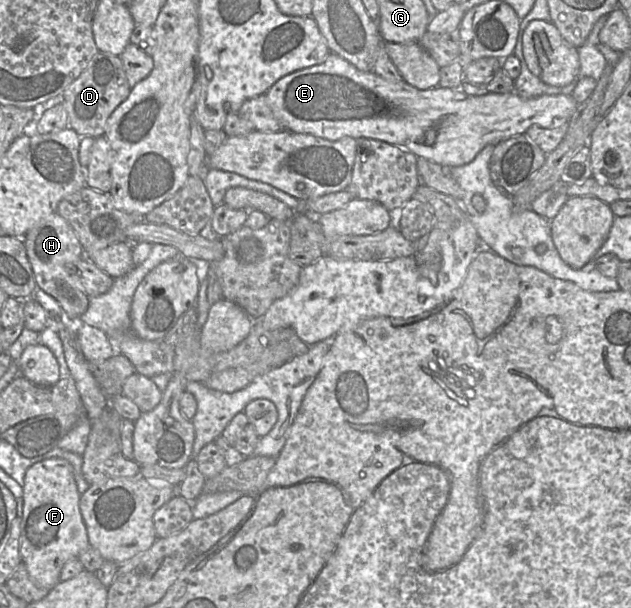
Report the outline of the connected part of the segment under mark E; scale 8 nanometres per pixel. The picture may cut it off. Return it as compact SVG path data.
M330 54L326 58L326 60L320 64L292 72L280 78L267 90L267 92L264 95L266 97L266 102L271 108L275 118L282 125L283 127L282 130L288 130L294 133L310 134L310 135L324 138L331 141L339 140L343 137L352 137L355 139L366 138L366 139L379 140L392 145L399 146L407 151L412 152L418 158L424 158L444 168L453 168L453 167L468 164L487 145L495 146L499 142L507 140L511 137L518 136L518 135L525 135L527 130L532 126L539 125L545 128L558 127L568 122L568 120L571 118L571 116L576 111L579 105L571 97L571 95L564 95L564 94L542 95L535 98L525 98L520 96L515 91L510 93L505 93L505 94L488 93L486 95L476 96L476 95L468 95L460 88L450 89L450 88L436 87L429 90L420 90L418 88L415 88L409 85L405 81L403 81L402 83L392 83L381 78L380 76L376 75L372 71L369 71L369 72L360 71L345 59L334 54Z

